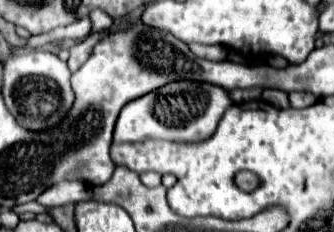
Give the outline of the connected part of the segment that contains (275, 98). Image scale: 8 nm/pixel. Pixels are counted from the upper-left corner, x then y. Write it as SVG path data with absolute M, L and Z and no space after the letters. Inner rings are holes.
M264 90L262 99L269 104L273 104L275 108L291 108L287 92L281 90Z

